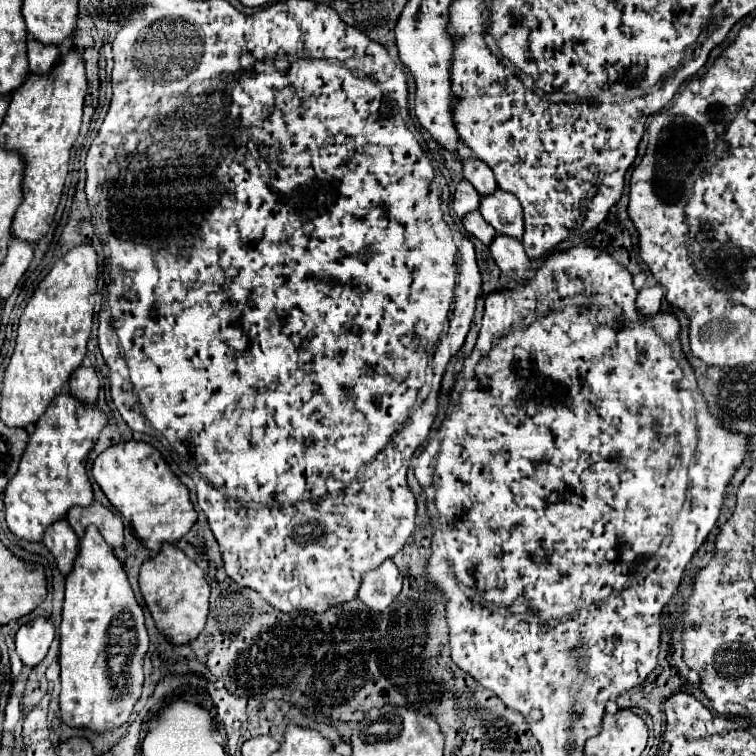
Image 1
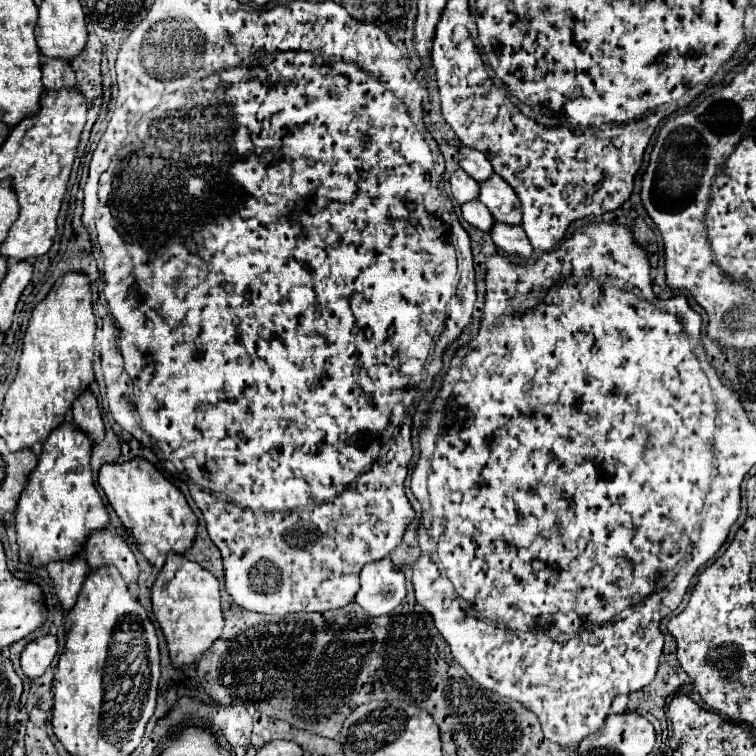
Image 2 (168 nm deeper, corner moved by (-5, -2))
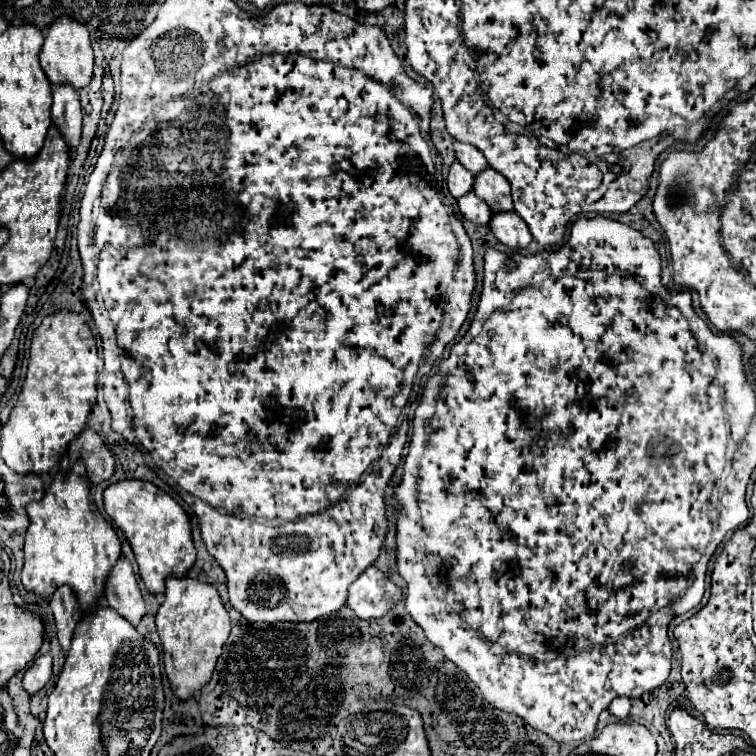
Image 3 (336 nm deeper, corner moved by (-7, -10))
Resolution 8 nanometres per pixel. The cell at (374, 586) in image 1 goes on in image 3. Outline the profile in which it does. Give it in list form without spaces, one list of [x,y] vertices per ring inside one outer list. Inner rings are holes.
[[[368,566],[348,590],[346,606],[362,620],[382,618],[402,600],[402,592],[376,566]]]

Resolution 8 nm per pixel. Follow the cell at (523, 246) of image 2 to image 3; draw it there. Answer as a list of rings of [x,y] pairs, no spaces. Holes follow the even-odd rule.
[[[498,212],[490,220],[494,236],[508,248],[524,248],[532,242],[526,222],[516,212]]]

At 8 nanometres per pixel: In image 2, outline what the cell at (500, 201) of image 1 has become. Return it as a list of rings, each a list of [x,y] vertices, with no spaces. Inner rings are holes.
[[[492,176],[492,180],[486,180],[486,184],[480,184],[480,196],[478,200],[490,210],[496,222],[508,224],[508,226],[520,226],[522,224],[522,210],[520,200],[516,192],[506,184],[500,176]]]

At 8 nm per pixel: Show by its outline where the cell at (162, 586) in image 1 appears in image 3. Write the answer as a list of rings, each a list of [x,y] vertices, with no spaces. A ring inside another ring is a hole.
[[[168,578],[164,604],[156,614],[156,630],[162,642],[164,672],[178,700],[188,700],[200,692],[216,668],[222,646],[230,634],[230,616],[216,588],[192,578]]]

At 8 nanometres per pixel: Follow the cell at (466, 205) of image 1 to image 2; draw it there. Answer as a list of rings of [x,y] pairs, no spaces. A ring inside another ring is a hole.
[[[456,170],[454,176],[450,178],[452,184],[452,196],[458,200],[458,204],[466,204],[478,198],[480,186],[476,180],[472,180],[464,170]]]

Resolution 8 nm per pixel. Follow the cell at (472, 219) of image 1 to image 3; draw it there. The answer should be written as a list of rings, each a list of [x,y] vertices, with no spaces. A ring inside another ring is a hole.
[[[468,192],[466,196],[458,198],[458,208],[462,216],[474,224],[488,224],[492,218],[492,210],[484,200],[480,200],[474,192]]]

